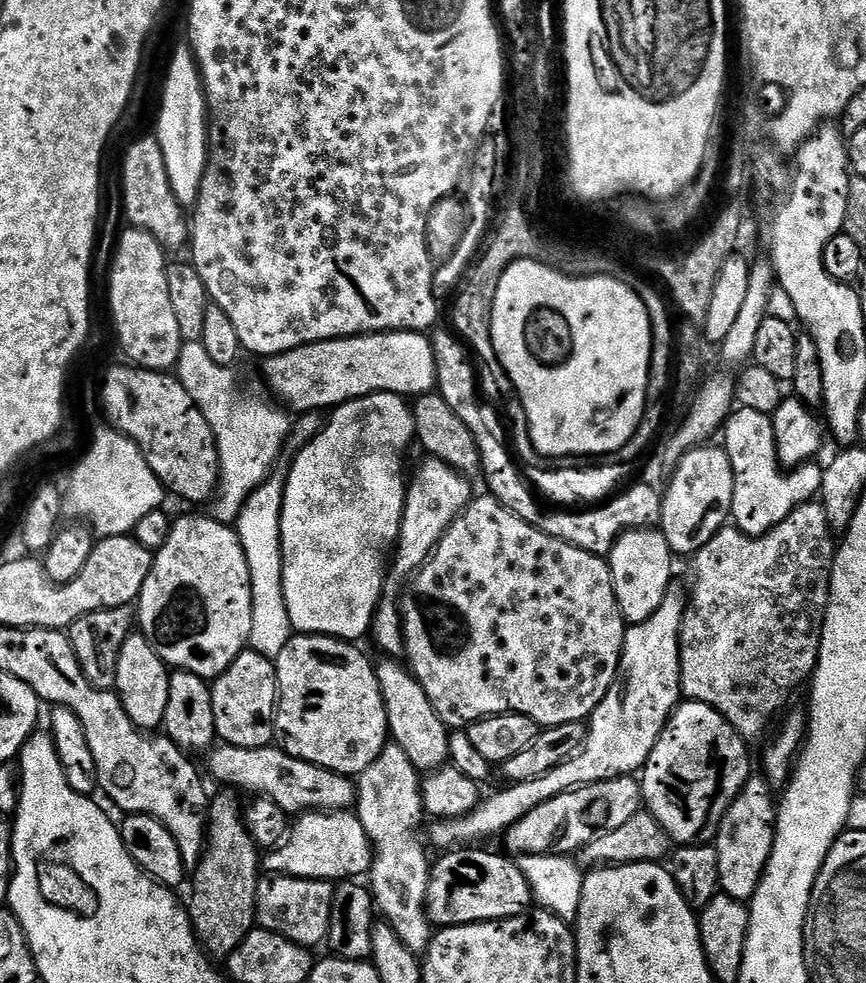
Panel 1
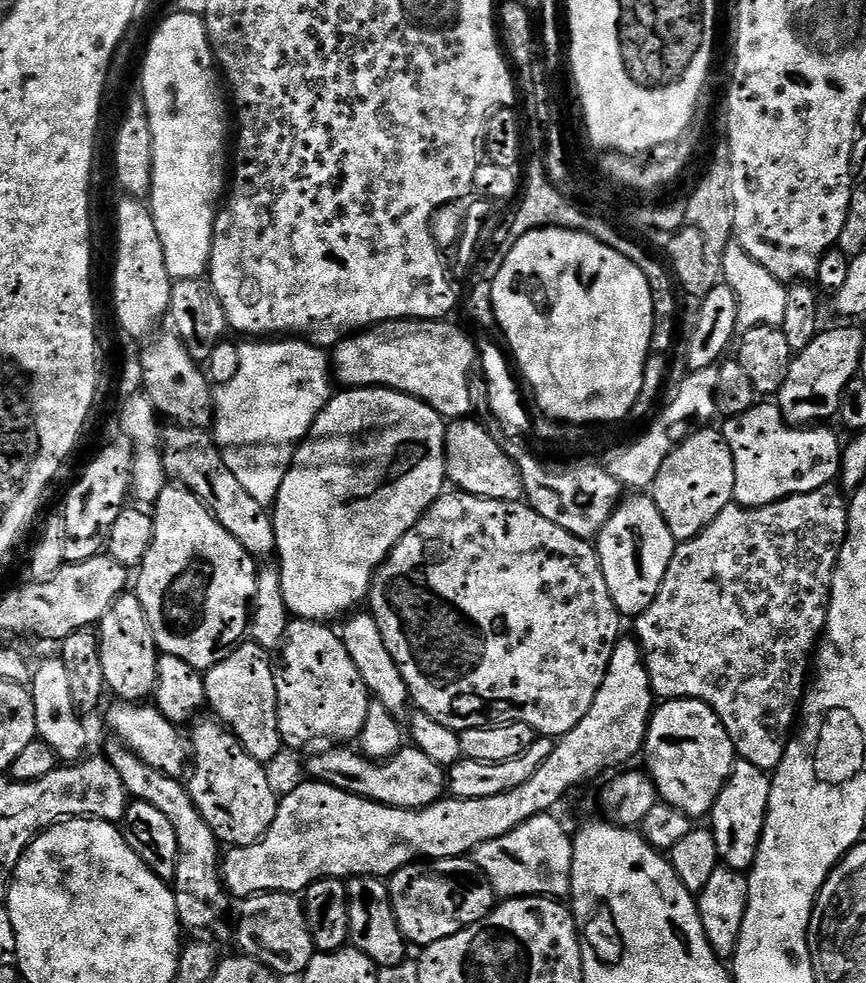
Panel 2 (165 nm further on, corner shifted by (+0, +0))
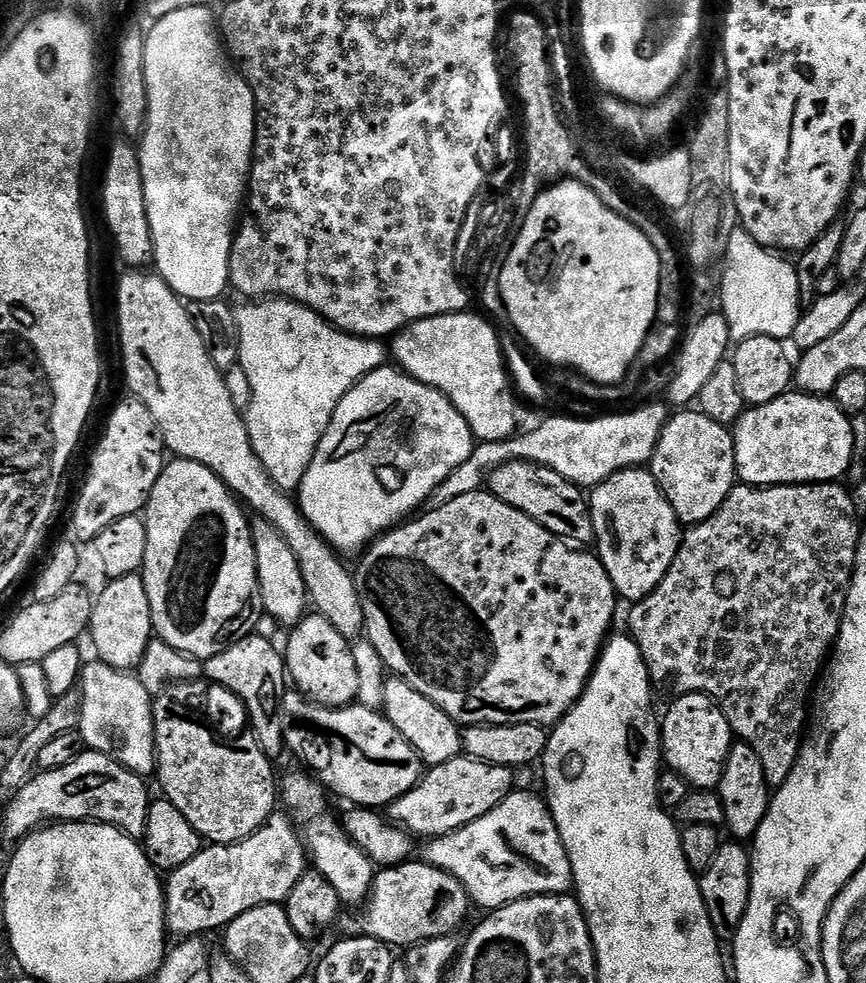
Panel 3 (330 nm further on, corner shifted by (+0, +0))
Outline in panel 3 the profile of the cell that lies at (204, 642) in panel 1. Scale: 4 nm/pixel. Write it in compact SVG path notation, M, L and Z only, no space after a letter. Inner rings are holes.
M176 458L165 463L142 513L146 526L146 558L142 575L146 594L150 594L155 635L174 646L174 650L185 652L201 662L226 650L233 640L245 635L250 628L250 620L248 624L247 618L240 615L257 595L258 585L252 526L243 511L241 501L209 468L193 460Z

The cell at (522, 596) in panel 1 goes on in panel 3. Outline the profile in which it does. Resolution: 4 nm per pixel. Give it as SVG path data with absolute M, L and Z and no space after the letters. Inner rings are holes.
M487 490L462 494L462 498L454 498L454 502L446 502L446 506L433 508L425 511L425 513L425 516L417 515L415 518L401 523L399 526L383 533L379 538L373 540L371 544L367 545L366 551L363 553L365 556L361 558L360 565L354 568L358 598L362 602L364 632L366 633L367 640L374 646L374 650L378 650L385 669L387 669L393 677L402 679L410 686L414 686L414 690L418 690L418 694L426 694L426 698L430 698L430 702L434 702L438 705L449 718L461 726L467 726L469 724L543 724L545 726L555 726L559 724L560 719L579 702L580 696L584 693L584 688L588 684L588 679L592 677L592 672L596 668L596 661L599 660L600 653L604 651L604 645L609 639L610 633L613 631L613 629L611 630L612 619L616 616L618 597L614 586L610 582L610 574L606 574L606 566L602 566L600 557L595 551L581 550L579 547L573 546L567 540L559 540L557 536L550 534L550 530L538 526L538 522L534 522L534 518L522 514L522 510L514 510L514 506L502 502L497 496L493 496L492 493Z

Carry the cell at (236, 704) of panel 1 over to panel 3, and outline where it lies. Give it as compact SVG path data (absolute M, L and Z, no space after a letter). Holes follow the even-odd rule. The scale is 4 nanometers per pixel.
M245 634L232 641L230 647L203 661L204 676L212 684L220 684L244 703L248 711L251 735L269 758L285 755L282 697L286 691L286 665L283 651L264 636Z

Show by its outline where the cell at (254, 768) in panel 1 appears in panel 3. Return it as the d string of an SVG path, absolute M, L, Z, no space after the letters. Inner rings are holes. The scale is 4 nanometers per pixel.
M88 662L80 672L78 691L78 731L85 745L93 752L106 754L134 774L151 777L156 770L156 723L152 717L154 696L144 689L139 675L128 670L112 668L109 664Z

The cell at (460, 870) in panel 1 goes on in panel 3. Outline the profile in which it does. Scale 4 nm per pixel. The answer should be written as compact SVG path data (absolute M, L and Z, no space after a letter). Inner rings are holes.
M412 863L381 867L372 877L372 890L363 909L363 935L372 936L397 949L400 947L401 950L420 944L423 940L455 933L455 928L467 918L470 909L468 895L458 878L433 864Z

